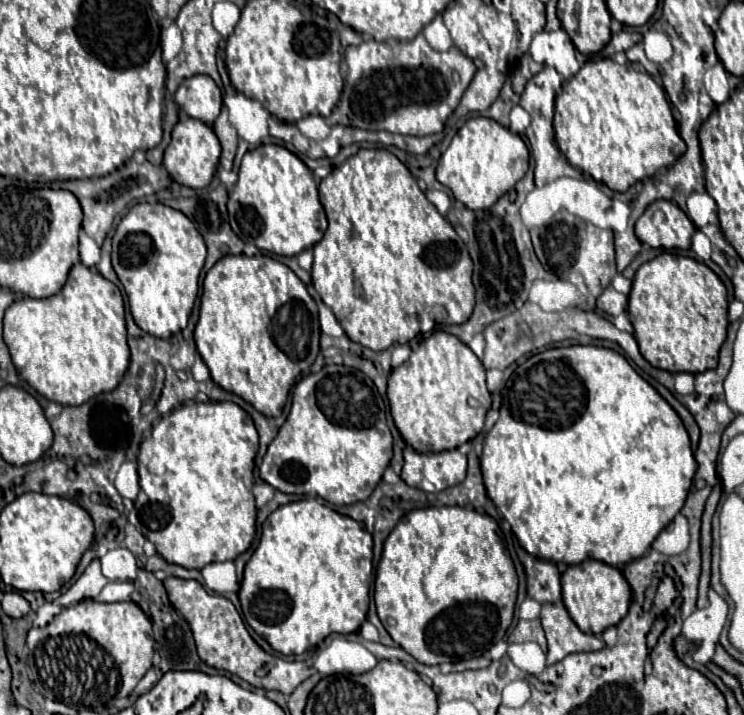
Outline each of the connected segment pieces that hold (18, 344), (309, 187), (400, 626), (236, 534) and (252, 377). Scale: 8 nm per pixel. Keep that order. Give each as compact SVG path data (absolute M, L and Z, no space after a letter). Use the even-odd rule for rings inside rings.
M76 263L64 289L58 295L46 299L22 297L6 309L4 343L8 345L18 375L42 397L60 405L82 405L84 401L96 397L96 393L108 393L116 389L130 365L130 349L126 349L128 345L122 293L100 273L90 271L82 263Z
M260 145L244 155L236 187L228 199L228 215L232 231L242 241L248 241L250 235L258 249L284 257L314 247L328 227L312 171L280 145Z
M426 507L426 509L414 509L408 515L404 515L398 521L398 525L392 529L388 539L384 541L382 559L376 567L376 577L374 577L374 603L376 603L376 611L378 611L382 625L406 653L410 653L418 663L424 663L424 665L440 665L446 661L456 663L456 661L474 659L474 657L484 655L494 643L498 643L506 635L506 631L512 623L512 615L514 615L516 591L518 591L518 575L516 575L514 563L512 563L512 557L508 555L508 551L504 549L504 545L498 537L498 523L490 515L484 515L474 509L466 509L466 507ZM388 619L394 619L396 623L388 625Z
M208 401L208 403L180 405L170 415L164 415L154 423L150 437L152 439L142 441L137 456L139 485L141 491L146 494L148 503L144 507L136 505L136 509L140 510L140 531L142 531L142 535L146 539L150 539L154 543L158 555L164 557L168 563L176 563L176 565L182 565L186 569L202 569L208 563L232 561L240 553L244 553L250 547L250 543L252 543L252 539L256 535L257 515L255 499L254 495L252 495L252 475L254 475L252 471L254 471L254 457L256 457L256 451L258 451L258 433L256 433L256 427L254 427L254 421L250 419L250 415L232 401L222 401L222 403Z
M226 255L204 277L194 341L216 385L236 393L266 417L280 417L296 377L314 363L320 351L318 307L306 291L306 285L284 263L264 255Z

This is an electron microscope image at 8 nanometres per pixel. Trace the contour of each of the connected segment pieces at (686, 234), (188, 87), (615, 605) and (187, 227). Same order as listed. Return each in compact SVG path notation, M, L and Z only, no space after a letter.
M654 201L636 221L636 237L658 249L690 249L696 227L674 201Z
M208 75L184 79L174 95L178 107L194 119L212 125L222 109L222 93Z
M582 561L578 565L570 565L562 573L562 601L566 605L572 621L584 631L600 635L606 627L618 625L620 619L628 613L630 605L630 585L624 579L622 571L606 565L602 561Z
M138 203L128 211L112 239L112 265L126 289L134 321L142 331L168 339L180 327L186 327L198 295L198 277L204 259L204 239L184 213L162 203Z

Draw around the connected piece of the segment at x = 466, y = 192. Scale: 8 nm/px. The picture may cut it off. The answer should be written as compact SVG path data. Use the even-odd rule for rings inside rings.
M476 117L464 123L464 127L454 135L450 147L442 153L436 179L468 209L488 209L524 177L529 169L529 157L529 149L520 135L510 133L492 119Z

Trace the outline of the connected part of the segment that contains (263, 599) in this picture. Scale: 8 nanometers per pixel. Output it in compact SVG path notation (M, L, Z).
M318 499L278 507L262 525L256 551L244 567L240 605L246 623L282 655L302 655L332 633L354 633L366 619L372 579L370 533Z

